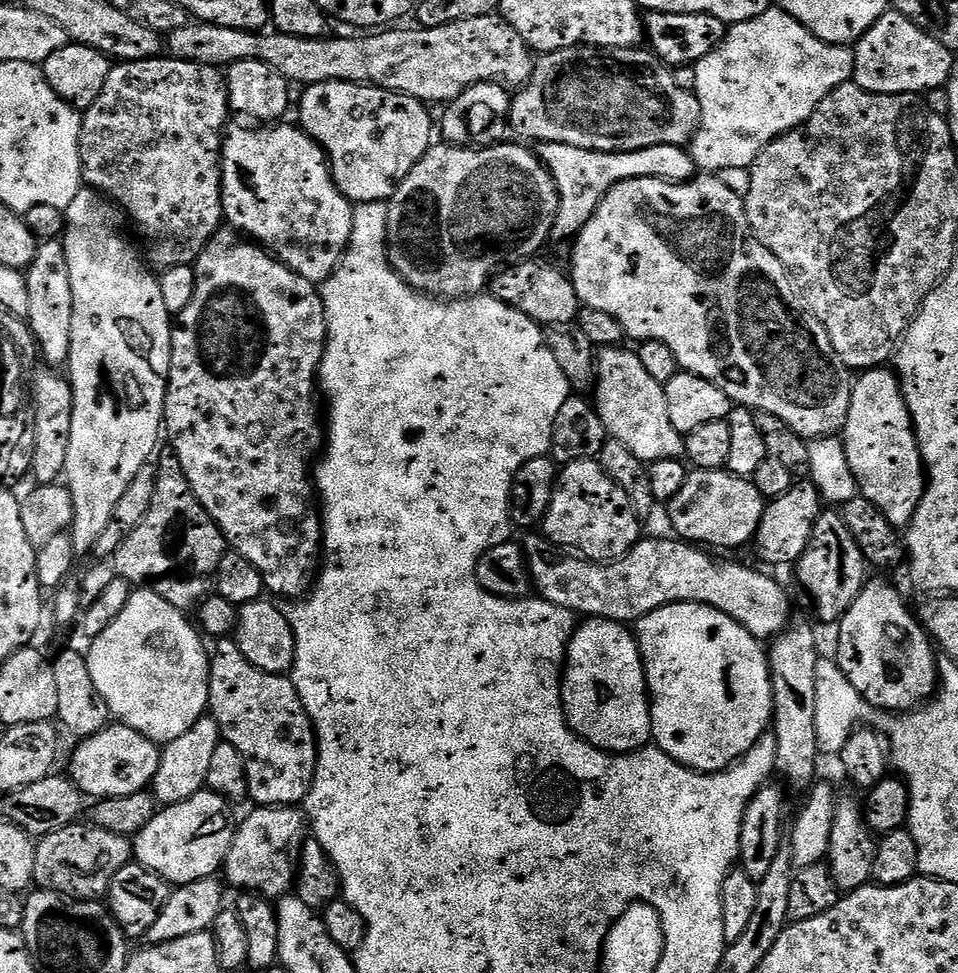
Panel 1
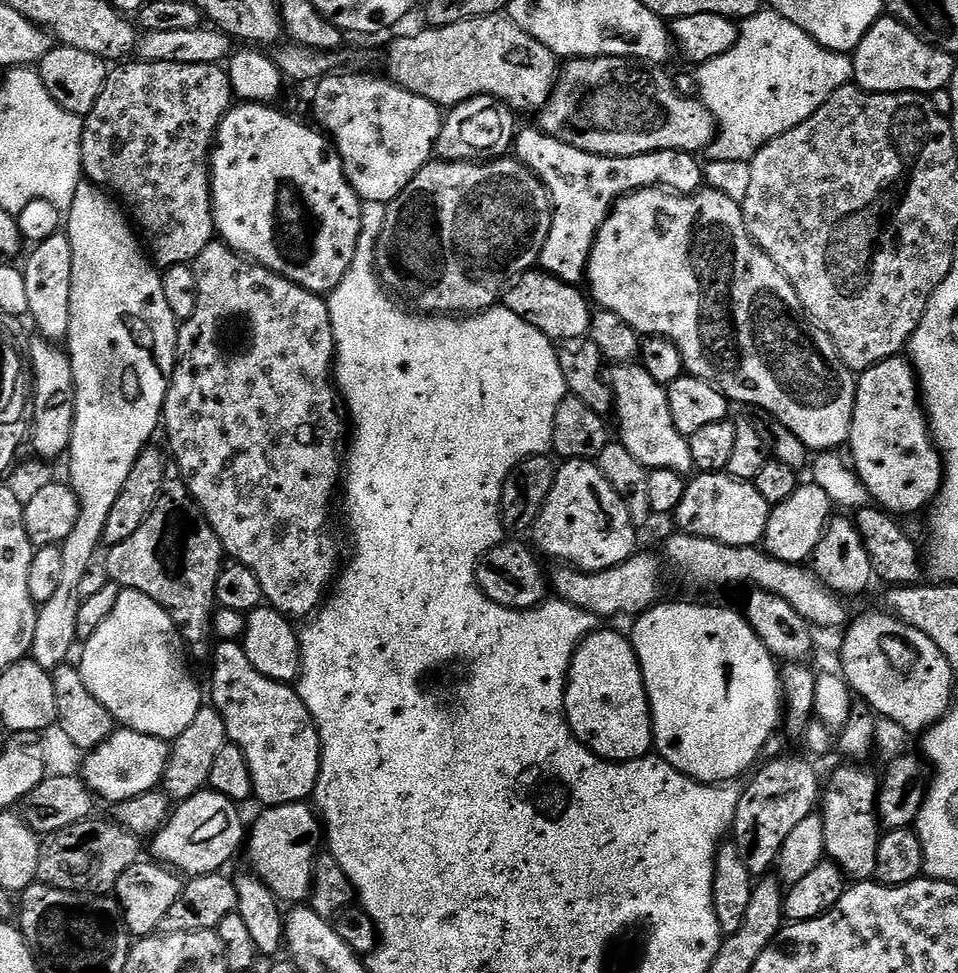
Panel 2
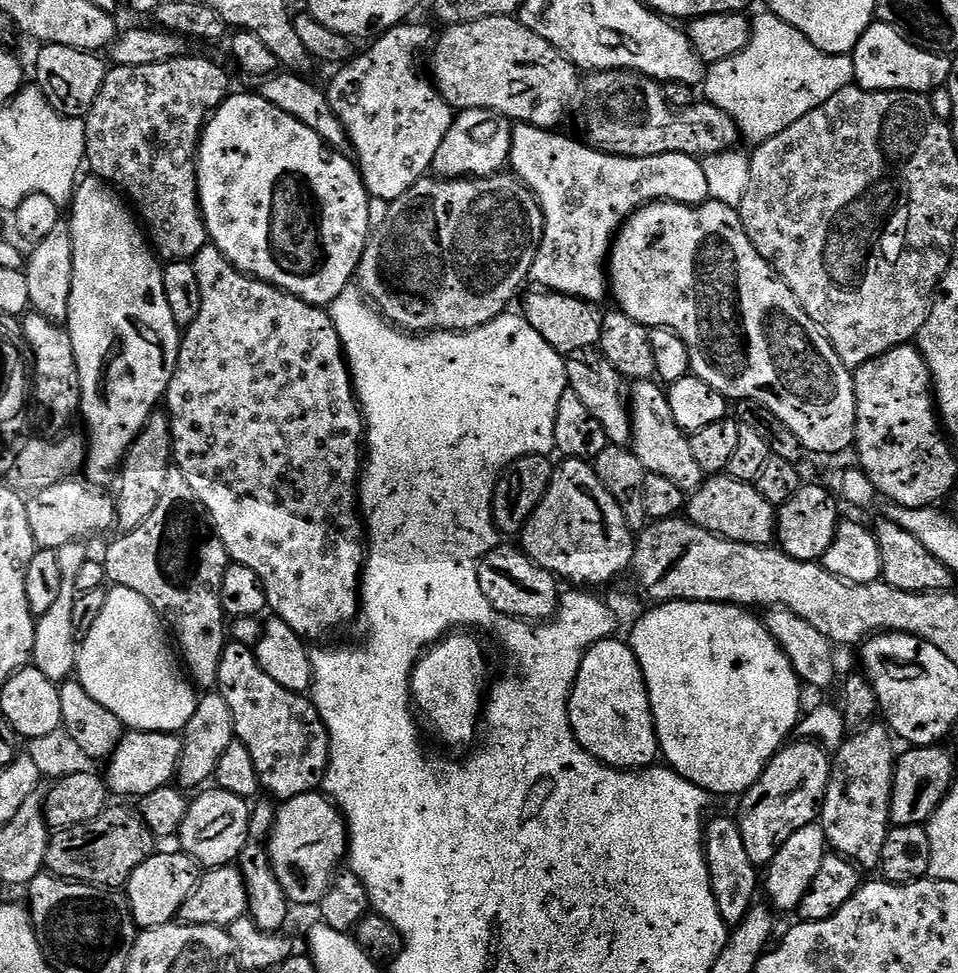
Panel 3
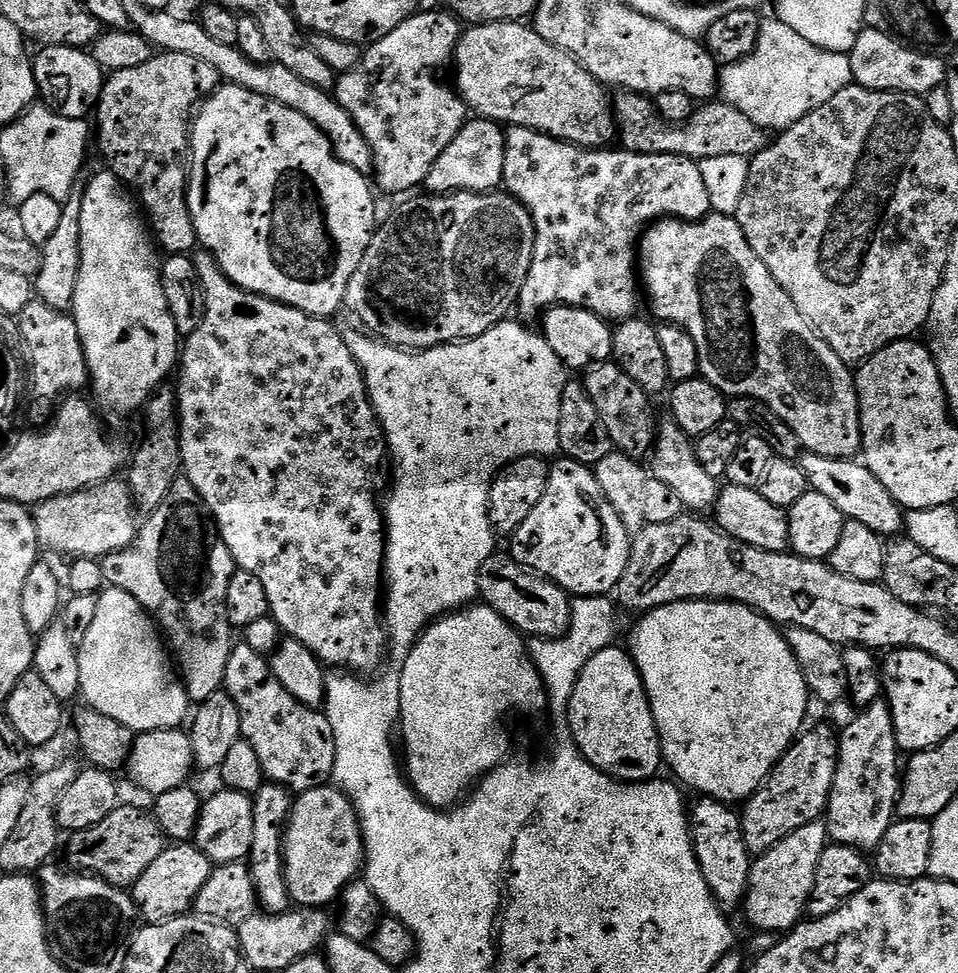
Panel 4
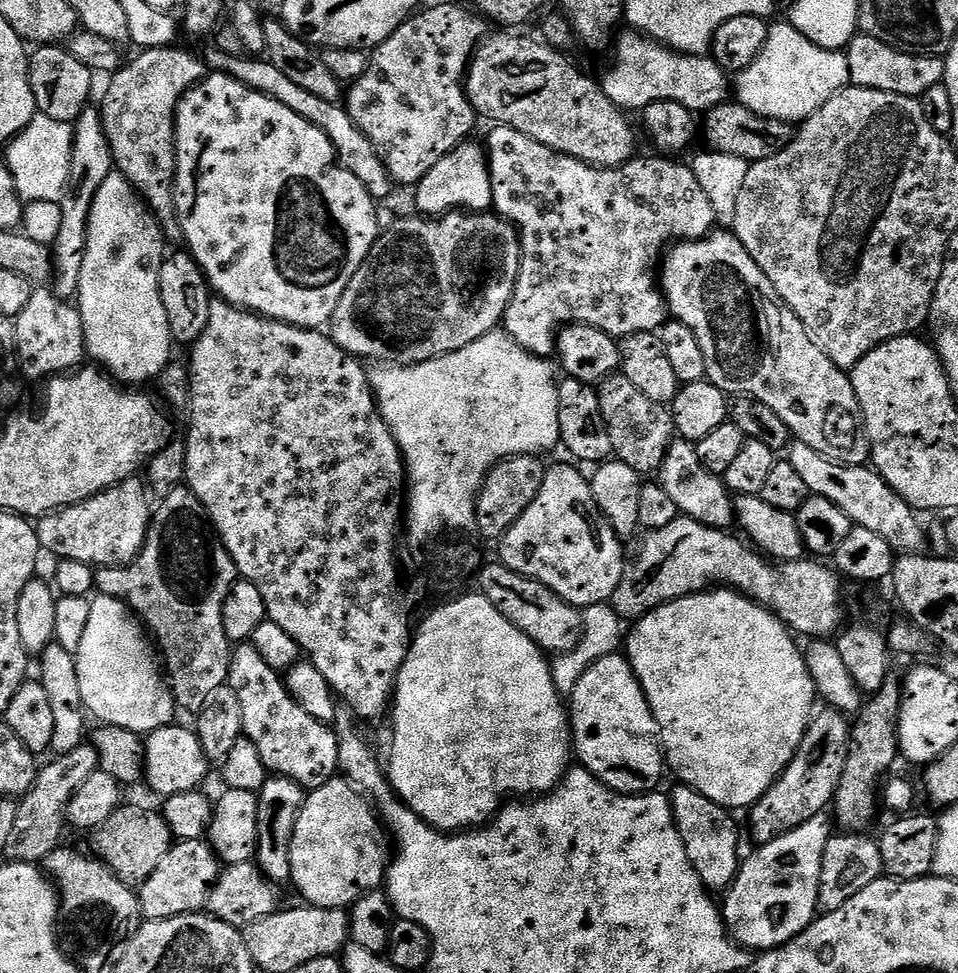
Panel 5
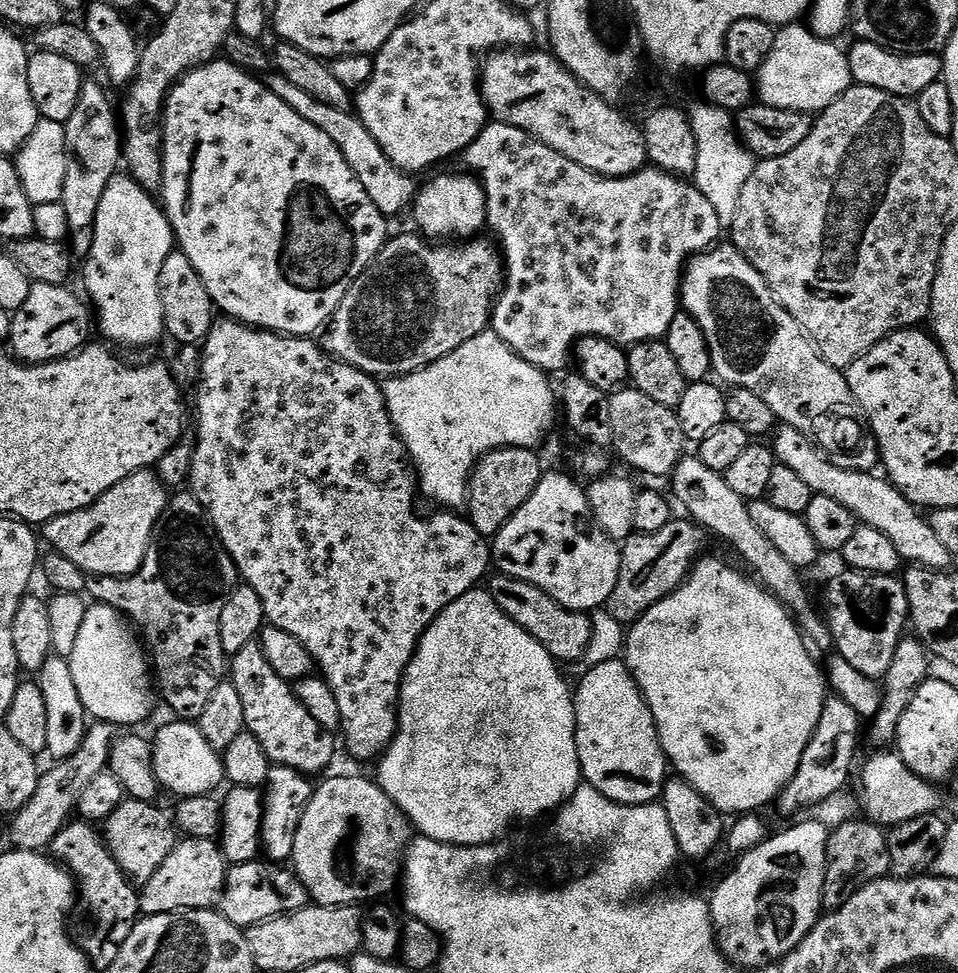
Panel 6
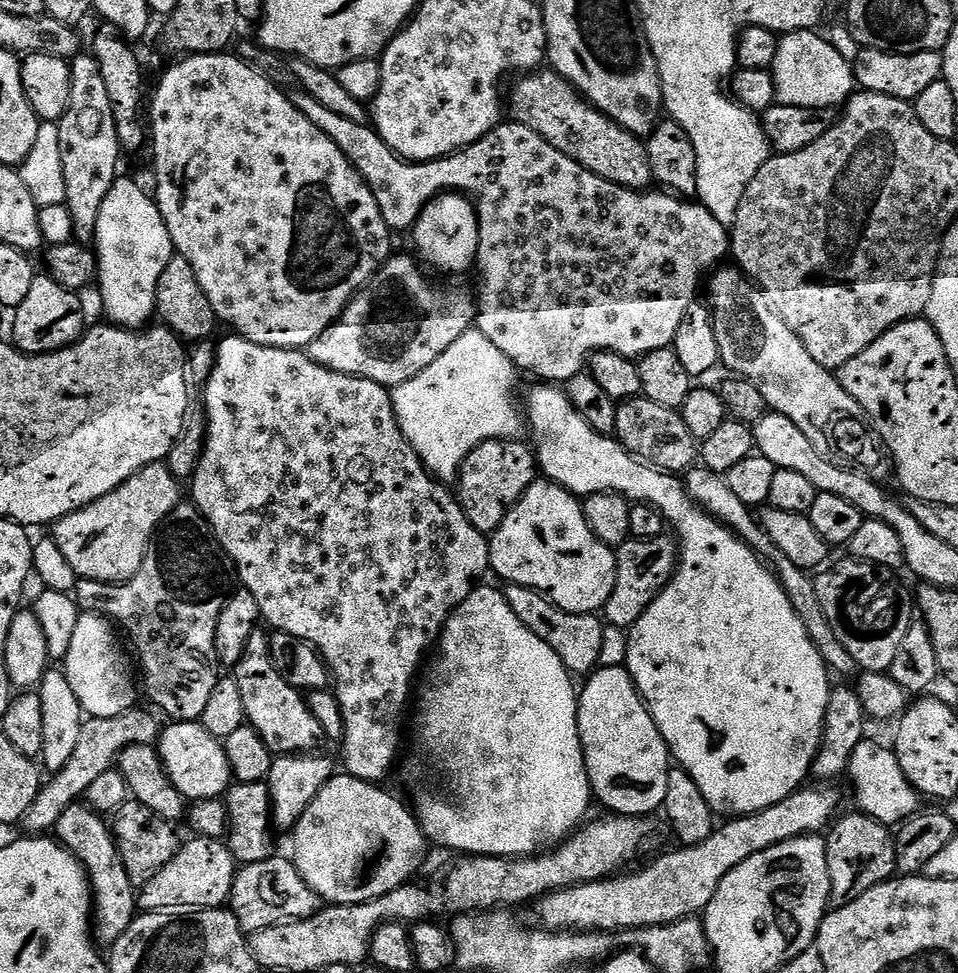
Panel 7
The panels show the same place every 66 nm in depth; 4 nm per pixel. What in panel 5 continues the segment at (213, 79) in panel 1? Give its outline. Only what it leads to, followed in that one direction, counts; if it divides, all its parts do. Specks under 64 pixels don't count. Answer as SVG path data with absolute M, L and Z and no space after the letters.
M181 46L171 48L145 48L136 61L125 63L123 68L111 73L108 93L104 104L99 105L100 116L104 122L104 133L110 142L112 162L115 171L121 172L138 191L169 241L183 241L184 232L180 228L180 219L176 217L176 107L181 98L206 75L206 64L192 52Z

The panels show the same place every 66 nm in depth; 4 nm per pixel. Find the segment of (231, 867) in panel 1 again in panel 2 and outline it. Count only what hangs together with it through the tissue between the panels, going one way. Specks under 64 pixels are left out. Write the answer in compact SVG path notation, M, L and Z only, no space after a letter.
M308 802L274 804L263 811L253 824L251 821L246 836L251 871L270 886L277 900L288 906L303 905L311 897L316 858L322 851L322 821L315 807Z

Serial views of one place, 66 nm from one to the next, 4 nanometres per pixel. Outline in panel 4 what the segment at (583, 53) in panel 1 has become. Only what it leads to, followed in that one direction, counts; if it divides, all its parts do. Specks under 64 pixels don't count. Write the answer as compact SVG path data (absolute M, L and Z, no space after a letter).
M627 90L621 91L614 100L614 119L618 129L618 140L627 151L638 154L670 154L685 156L697 162L710 158L756 156L770 143L769 129L750 122L742 110L723 102L704 102L697 107L685 124L671 124L663 120L649 97Z

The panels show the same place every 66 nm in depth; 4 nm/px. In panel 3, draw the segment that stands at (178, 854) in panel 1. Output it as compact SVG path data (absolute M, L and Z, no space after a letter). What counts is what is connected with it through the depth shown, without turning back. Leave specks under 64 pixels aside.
M215 786L201 791L197 796L200 797L189 803L186 822L182 822L180 827L179 847L186 855L194 857L204 870L235 865L242 854L242 846L246 846L248 841L252 813L249 801Z

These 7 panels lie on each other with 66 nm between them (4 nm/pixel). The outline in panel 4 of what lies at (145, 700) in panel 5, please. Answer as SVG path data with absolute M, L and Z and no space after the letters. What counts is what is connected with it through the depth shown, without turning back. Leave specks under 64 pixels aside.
M108 586L98 595L98 611L94 623L86 633L86 638L78 645L80 661L80 696L87 707L106 714L106 718L114 718L114 722L122 722L133 734L153 732L163 728L180 728L189 719L190 701L183 683L170 659L169 649L162 639L162 633L155 620L148 615L138 602L126 594L126 590Z

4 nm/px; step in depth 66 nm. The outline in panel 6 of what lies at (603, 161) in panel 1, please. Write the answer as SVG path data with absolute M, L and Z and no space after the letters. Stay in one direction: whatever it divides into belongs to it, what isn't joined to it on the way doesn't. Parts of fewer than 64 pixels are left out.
M499 122L485 124L475 142L464 149L463 160L465 164L463 167L469 173L478 174L480 185L488 195L487 227L490 232L492 228L493 234L497 236L495 239L502 245L506 265L504 290L497 296L496 306L492 309L491 331L495 332L498 338L502 338L502 342L506 342L510 351L517 352L523 360L530 362L530 366L541 368L545 374L560 371L563 373L565 371L563 368L573 359L576 343L587 336L613 340L615 344L621 346L641 344L647 340L663 340L664 335L670 330L670 322L674 322L676 313L682 308L680 285L688 261L693 256L708 251L721 239L722 227L719 224L717 211L710 204L710 199L706 198L695 183L672 176L668 172L663 172L661 168L645 166L633 176L613 180L610 176L599 176L578 166L578 162L570 162L570 158L562 158L558 150L550 150L550 146L538 142L530 134Z

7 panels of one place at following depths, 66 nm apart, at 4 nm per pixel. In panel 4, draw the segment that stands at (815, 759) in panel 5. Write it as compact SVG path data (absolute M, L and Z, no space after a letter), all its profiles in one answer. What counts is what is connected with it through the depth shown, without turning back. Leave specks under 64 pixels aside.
M828 724L810 728L797 736L760 789L749 800L743 801L740 812L742 834L753 857L762 856L778 846L778 842L794 834L794 830L802 830L802 826L817 823L828 811L830 790L838 770L840 738L837 729L832 729Z

